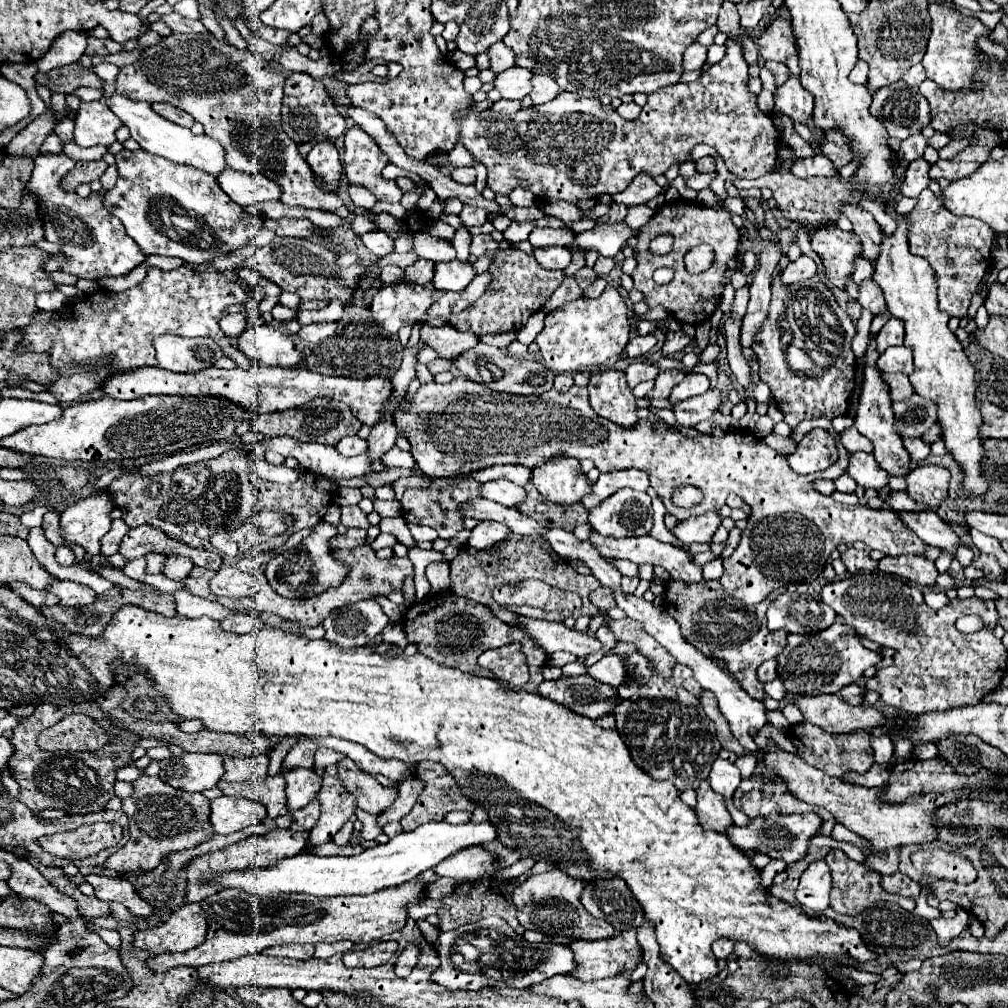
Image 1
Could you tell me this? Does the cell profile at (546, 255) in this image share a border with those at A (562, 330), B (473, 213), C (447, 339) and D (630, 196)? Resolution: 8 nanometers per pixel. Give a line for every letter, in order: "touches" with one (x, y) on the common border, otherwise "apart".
A: apart
B: apart
C: apart
D: apart

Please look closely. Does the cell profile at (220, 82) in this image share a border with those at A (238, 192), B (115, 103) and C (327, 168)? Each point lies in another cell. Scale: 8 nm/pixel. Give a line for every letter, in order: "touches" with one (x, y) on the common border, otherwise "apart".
A: touches (258, 174)
B: touches (220, 144)
C: touches (318, 178)

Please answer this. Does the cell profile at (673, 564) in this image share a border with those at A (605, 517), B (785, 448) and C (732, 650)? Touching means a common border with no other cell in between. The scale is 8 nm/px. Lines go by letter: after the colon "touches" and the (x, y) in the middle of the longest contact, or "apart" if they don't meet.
A: touches (617, 538)
B: apart
C: touches (686, 582)

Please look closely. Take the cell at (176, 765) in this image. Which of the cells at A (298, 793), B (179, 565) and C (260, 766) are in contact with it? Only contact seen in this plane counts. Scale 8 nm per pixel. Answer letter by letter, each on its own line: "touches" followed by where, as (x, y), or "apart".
A: apart
B: apart
C: touches (223, 769)

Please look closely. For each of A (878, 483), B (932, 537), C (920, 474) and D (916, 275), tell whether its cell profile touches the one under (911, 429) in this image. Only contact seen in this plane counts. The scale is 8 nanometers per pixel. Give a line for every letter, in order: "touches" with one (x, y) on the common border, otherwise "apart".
A: apart
B: apart
C: apart
D: touches (933, 401)

